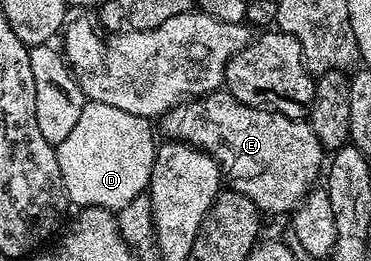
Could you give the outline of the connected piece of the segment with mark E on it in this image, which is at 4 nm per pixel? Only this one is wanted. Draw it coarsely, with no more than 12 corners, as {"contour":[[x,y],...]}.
{"contour":[[227,90],[162,116],[262,213],[296,211],[324,146]]}

